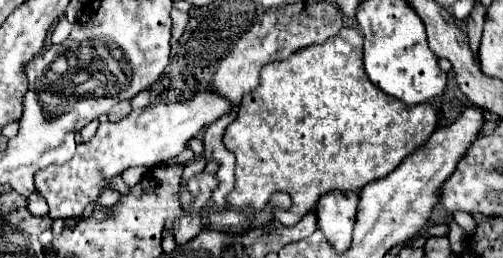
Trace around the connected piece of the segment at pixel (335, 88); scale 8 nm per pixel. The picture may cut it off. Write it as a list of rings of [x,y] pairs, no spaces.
[[[346,26],[328,42],[312,44],[286,60],[270,62],[262,68],[260,86],[244,94],[238,116],[224,134],[226,148],[236,156],[236,188],[228,196],[232,206],[260,210],[274,192],[284,190],[290,194],[292,206],[290,210],[276,210],[274,220],[284,226],[294,226],[314,208],[320,194],[332,188],[360,192],[368,182],[380,180],[396,170],[396,164],[430,138],[436,130],[438,108],[424,104],[426,110],[434,112],[434,120],[422,122],[412,116],[412,110],[404,102],[376,88],[364,72],[362,42],[360,30]]]

